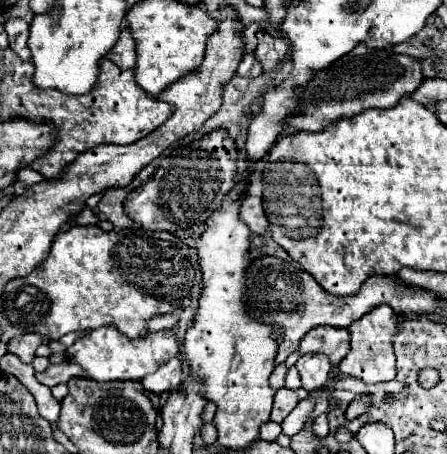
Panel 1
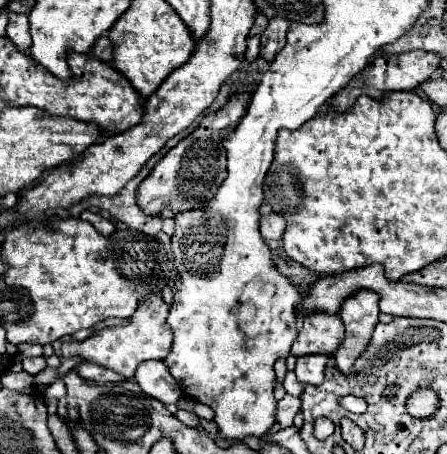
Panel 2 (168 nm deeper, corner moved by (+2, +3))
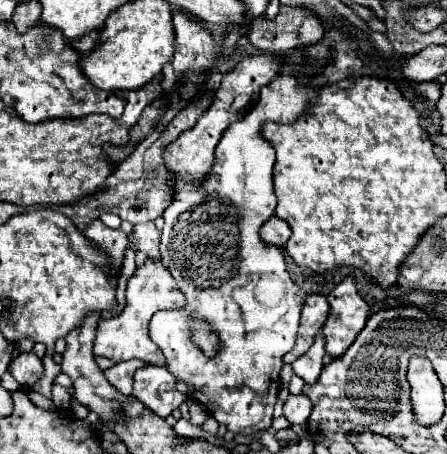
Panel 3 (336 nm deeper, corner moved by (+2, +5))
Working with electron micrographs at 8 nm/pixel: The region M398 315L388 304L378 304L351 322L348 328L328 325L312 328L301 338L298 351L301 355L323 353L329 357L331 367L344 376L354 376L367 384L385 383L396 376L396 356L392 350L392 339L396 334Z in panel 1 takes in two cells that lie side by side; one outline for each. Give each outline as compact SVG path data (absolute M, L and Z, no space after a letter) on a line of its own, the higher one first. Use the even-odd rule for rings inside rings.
M378 304L363 314L361 318L351 322L348 327L351 349L337 367L339 374L354 376L367 384L385 383L396 376L396 356L392 350L392 339L396 334L398 315L388 304Z
M328 325L312 328L301 338L298 351L301 355L323 353L329 357L331 367L337 369L347 356L350 345L348 328L334 328Z

